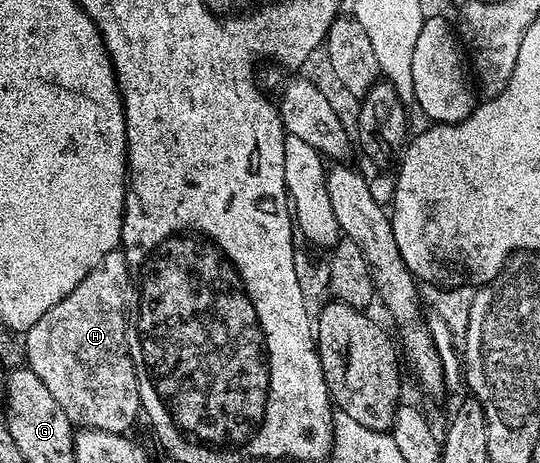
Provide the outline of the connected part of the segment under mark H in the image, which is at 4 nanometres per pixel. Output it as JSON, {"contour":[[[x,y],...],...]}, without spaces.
{"contour":[[[117,250],[106,254],[106,258],[102,258],[102,262],[98,262],[98,266],[94,266],[94,270],[90,270],[90,274],[86,274],[86,278],[82,278],[82,282],[78,282],[78,286],[74,286],[74,290],[70,290],[70,294],[66,294],[66,298],[62,298],[62,302],[58,302],[58,306],[50,306],[50,310],[46,310],[46,314],[42,314],[42,318],[38,318],[38,322],[34,322],[34,326],[30,326],[30,330],[23,333],[22,336],[24,352],[28,355],[27,367],[32,368],[34,374],[38,374],[38,378],[42,378],[42,382],[46,382],[46,390],[50,390],[50,394],[54,394],[58,406],[62,406],[62,410],[66,410],[73,425],[80,428],[102,430],[119,436],[131,433],[130,430],[135,426],[136,419],[141,419],[142,416],[138,382],[136,381],[137,368],[132,364],[130,348],[126,340],[124,344],[124,311],[128,308],[128,284],[130,288],[130,273],[124,261],[123,251]]]}

